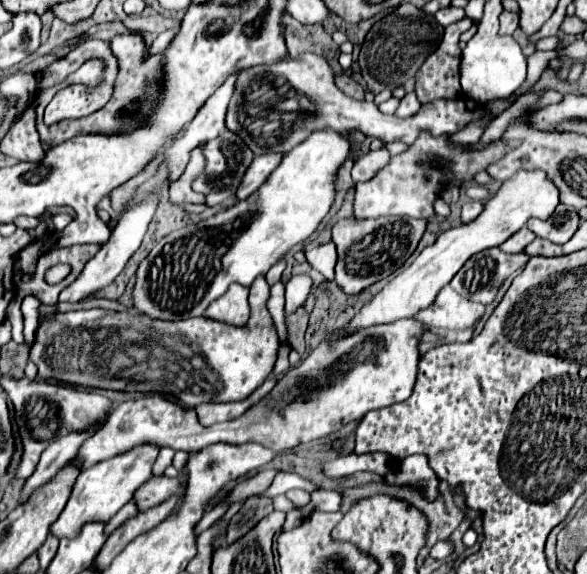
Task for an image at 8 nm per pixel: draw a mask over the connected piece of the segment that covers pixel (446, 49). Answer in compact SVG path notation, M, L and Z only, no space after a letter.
M468 17L452 23L444 31L440 47L424 61L416 73L416 95L420 103L442 97L458 97L460 89L460 35L472 27Z

